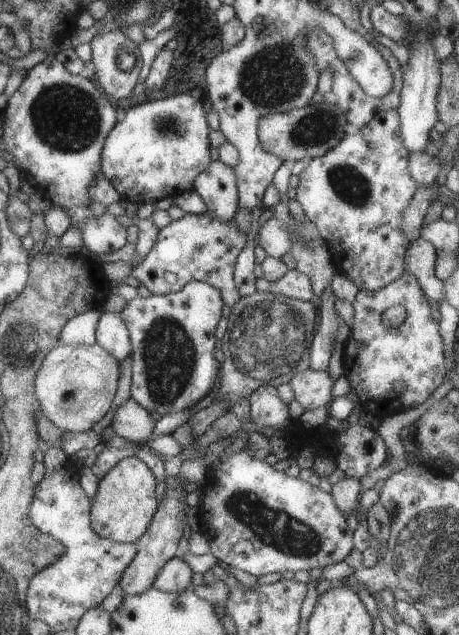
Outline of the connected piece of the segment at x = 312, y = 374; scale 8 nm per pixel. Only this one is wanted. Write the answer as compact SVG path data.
M307 368L295 374L287 384L294 392L294 400L304 410L314 410L331 404L330 391L335 380L328 371L320 372Z

